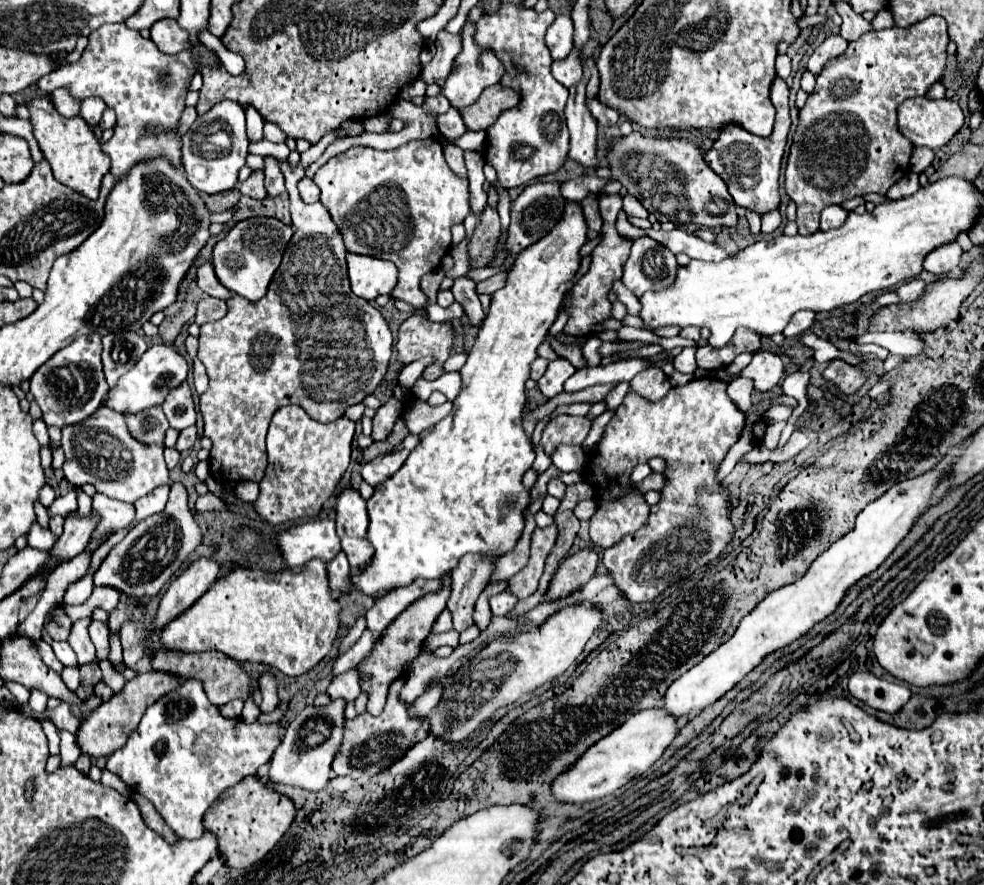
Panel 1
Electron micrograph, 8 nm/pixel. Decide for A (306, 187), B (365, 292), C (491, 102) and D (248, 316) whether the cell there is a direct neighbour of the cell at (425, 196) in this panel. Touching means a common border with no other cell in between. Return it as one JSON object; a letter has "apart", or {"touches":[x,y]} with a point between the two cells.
{"A":{"touches":[317,186]},"B":{"touches":[382,259]},"C":"apart","D":{"touches":[335,224]}}

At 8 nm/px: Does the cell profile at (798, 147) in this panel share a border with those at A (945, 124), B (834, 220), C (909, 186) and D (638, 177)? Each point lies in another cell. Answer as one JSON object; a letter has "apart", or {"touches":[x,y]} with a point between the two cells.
{"A":{"touches":[897,119]},"B":{"touches":[822,212]},"C":{"touches":[896,182]},"D":"apart"}

